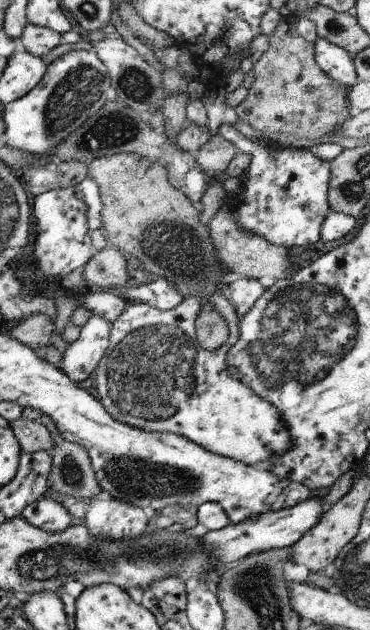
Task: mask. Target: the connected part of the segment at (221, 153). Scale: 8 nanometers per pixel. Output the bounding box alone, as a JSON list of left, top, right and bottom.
[195,133,239,176]

